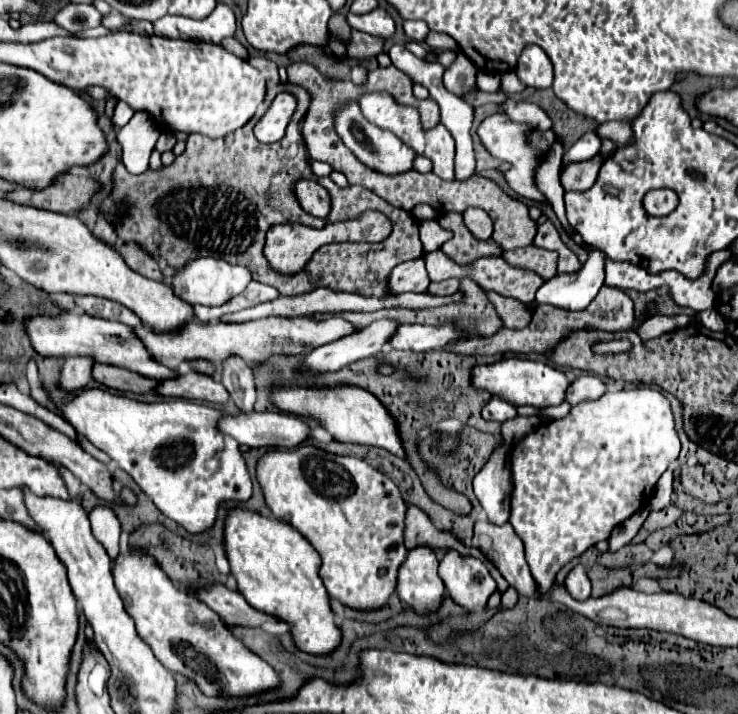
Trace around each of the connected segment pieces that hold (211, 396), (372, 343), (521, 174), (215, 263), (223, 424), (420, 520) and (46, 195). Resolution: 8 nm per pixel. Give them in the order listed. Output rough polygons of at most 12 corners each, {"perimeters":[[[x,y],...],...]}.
{"perimeters":[[[184,370],[178,378],[162,380],[158,394],[228,402],[228,390],[212,376]],[[376,320],[306,356],[314,372],[340,370],[378,354],[394,320]],[[506,114],[486,116],[478,138],[491,156],[512,164],[510,188],[544,202],[534,168],[544,154],[524,142],[528,126]],[[218,258],[178,268],[168,286],[182,302],[220,306],[252,272]],[[284,412],[224,416],[222,434],[242,446],[292,448],[308,426]],[[406,502],[404,542],[454,548],[476,556],[452,532],[438,530],[424,510]],[[72,170],[48,190],[24,186],[4,198],[42,210],[82,210],[98,184]]]}

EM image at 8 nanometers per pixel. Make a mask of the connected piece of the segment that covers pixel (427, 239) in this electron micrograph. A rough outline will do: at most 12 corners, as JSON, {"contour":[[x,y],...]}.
{"contour":[[436,218],[420,222],[424,252],[438,250],[452,232]]}

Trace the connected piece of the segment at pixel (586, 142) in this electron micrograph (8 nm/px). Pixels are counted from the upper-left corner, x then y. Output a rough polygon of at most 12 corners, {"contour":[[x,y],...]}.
{"contour":[[586,132],[562,164],[590,160],[600,152],[600,138]]}

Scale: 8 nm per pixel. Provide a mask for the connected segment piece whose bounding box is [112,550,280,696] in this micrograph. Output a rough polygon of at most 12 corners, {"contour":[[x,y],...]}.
{"contour":[[148,554],[112,564],[138,636],[208,696],[280,684]]}

